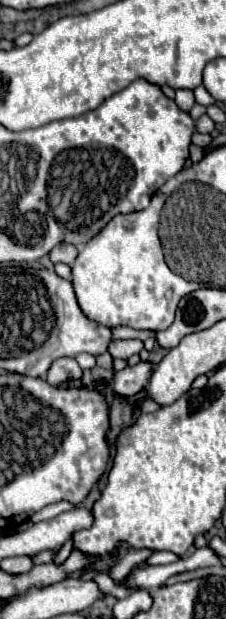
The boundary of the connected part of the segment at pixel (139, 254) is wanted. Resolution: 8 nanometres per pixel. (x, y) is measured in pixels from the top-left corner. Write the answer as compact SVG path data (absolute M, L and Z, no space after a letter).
M157 192L145 210L117 214L75 258L73 288L81 310L87 318L109 328L131 326L135 330L165 330L173 324L177 304L189 292L201 288L173 274L163 260L161 242L157 236L159 214L165 194Z

